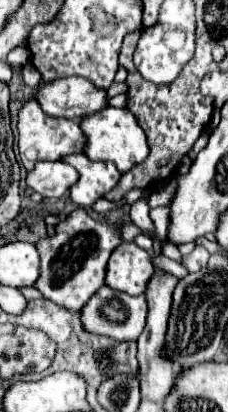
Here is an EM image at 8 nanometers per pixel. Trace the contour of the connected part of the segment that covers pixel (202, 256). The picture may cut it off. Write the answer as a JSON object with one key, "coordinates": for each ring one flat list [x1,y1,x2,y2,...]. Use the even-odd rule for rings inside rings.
{"coordinates":[[196,245,196,249,194,249,188,257,184,257,184,267,186,267,190,273,200,271,202,267,206,267,208,257,210,257,210,253,208,253,202,245]]}

